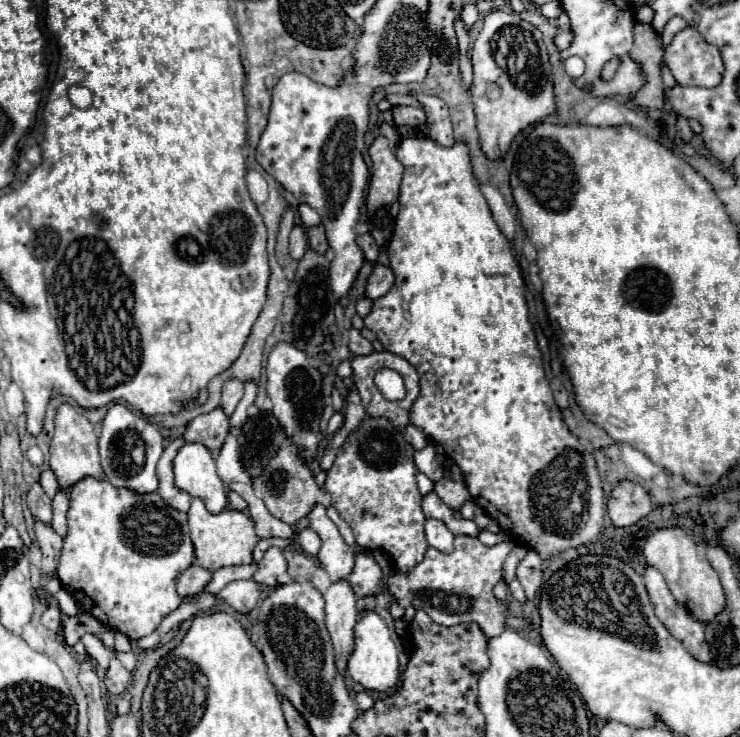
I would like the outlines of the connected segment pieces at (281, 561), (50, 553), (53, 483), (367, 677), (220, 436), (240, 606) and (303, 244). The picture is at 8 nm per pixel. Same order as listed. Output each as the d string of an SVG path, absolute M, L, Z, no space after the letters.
M277 547L267 549L267 553L263 555L263 559L257 565L259 565L259 569L255 571L253 579L259 585L267 585L267 587L275 587L277 577L287 571L287 561L283 557L283 549L277 549Z
M35 521L35 533L37 533L37 541L39 547L43 551L43 575L51 575L57 577L57 565L59 565L59 557L61 557L61 549L63 549L63 539L53 531L51 525L39 523Z
M47 469L47 471L41 473L41 481L39 481L39 483L41 483L41 487L43 487L43 491L47 493L49 499L53 499L53 497L57 495L59 483L57 483L57 479L55 479L55 475L53 475L51 469Z
M365 611L361 613L357 625L355 625L355 651L349 659L349 667L347 673L353 681L361 683L363 689L367 691L379 691L379 693L387 693L393 691L399 685L399 657L397 657L397 647L391 641L389 629L383 623L383 619L373 613L373 611Z
M217 407L211 413L195 417L187 425L183 439L187 443L203 443L209 451L217 451L221 449L227 433L229 433L229 417L223 413L221 407Z
M249 579L249 581L233 581L223 591L219 591L219 597L225 599L235 611L239 613L251 613L259 601L261 587Z
M295 225L291 229L291 235L289 235L289 255L293 259L301 259L305 249L307 249L307 235L301 229L301 225Z

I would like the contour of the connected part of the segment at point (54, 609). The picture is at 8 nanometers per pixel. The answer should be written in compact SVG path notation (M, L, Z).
M49 605L47 611L45 611L43 617L41 617L41 623L43 623L47 629L57 631L59 625L61 625L61 611L59 611L59 607L57 607L57 605Z

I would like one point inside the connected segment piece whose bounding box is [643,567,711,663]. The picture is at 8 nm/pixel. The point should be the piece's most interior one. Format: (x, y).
(673, 615)

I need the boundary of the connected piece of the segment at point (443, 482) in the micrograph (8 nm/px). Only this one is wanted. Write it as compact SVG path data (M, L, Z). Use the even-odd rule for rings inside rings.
M443 477L439 479L435 485L433 485L433 491L439 495L439 499L443 503L447 503L451 509L459 509L467 499L471 499L467 487L459 481L453 481L449 477Z

